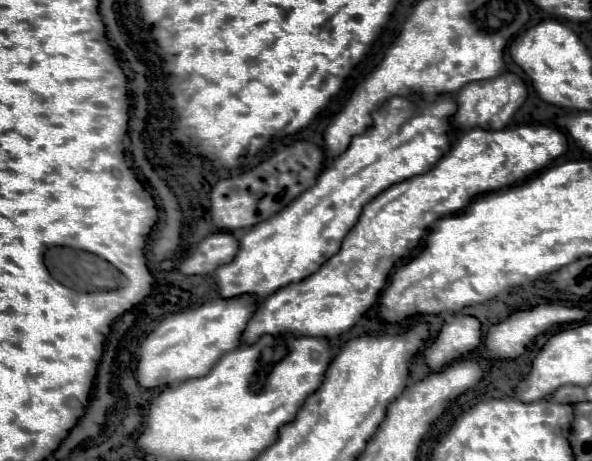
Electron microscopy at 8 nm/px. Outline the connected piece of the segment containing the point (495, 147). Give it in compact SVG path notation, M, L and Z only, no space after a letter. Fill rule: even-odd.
M525 124L511 130L473 128L463 132L431 172L413 176L375 196L375 200L363 208L357 226L345 236L339 252L315 274L261 300L243 334L243 342L253 344L263 334L275 336L279 332L333 338L351 330L377 302L391 268L407 260L407 256L413 254L413 248L421 246L425 228L441 216L459 214L477 194L501 190L533 176L565 150L567 136L561 130L543 124Z

